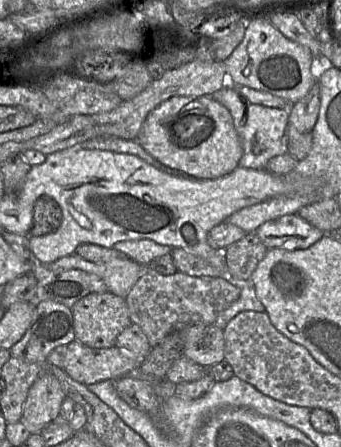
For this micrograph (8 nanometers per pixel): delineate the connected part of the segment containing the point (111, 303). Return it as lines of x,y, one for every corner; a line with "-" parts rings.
109,291
89,292
72,307
75,339
92,348
108,348
131,324
126,299

